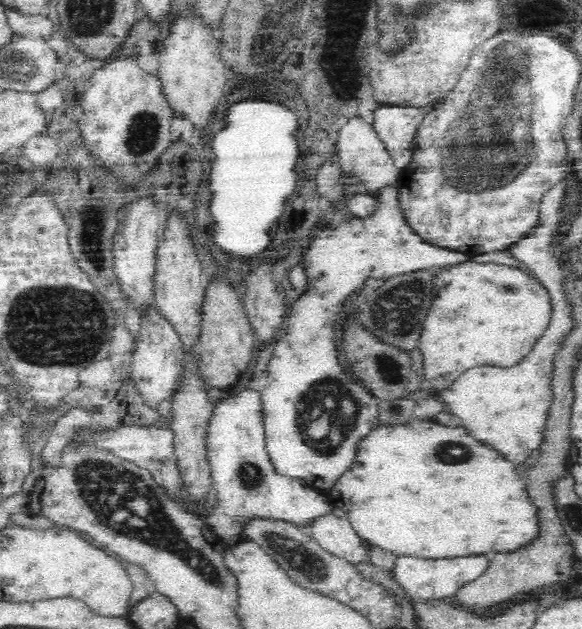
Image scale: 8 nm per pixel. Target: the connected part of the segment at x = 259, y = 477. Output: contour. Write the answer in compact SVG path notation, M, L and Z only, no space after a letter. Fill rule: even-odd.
M246 389L220 399L213 408L206 440L216 502L203 519L225 547L248 539L245 530L250 520L280 520L307 531L314 520L332 512L326 492L275 471L265 443L260 392Z

